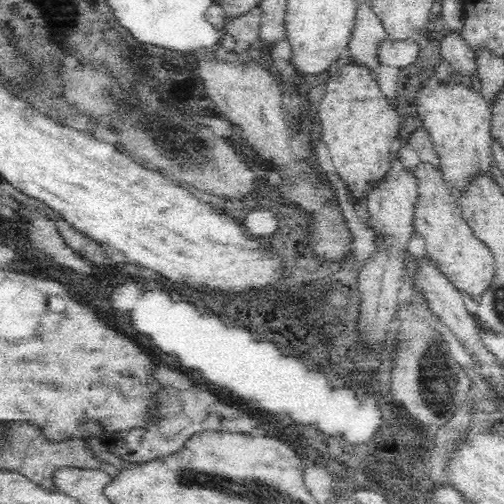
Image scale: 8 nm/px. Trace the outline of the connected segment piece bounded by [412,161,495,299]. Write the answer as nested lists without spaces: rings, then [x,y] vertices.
[[[420,161],[412,171],[418,182],[413,226],[415,232],[424,239],[427,258],[437,264],[438,270],[460,292],[466,292],[472,299],[480,299],[488,290],[495,275],[493,253],[463,219],[457,204],[457,195],[453,194],[444,181],[439,168]]]

